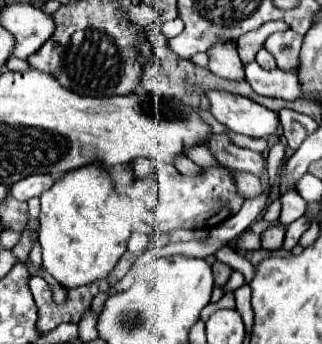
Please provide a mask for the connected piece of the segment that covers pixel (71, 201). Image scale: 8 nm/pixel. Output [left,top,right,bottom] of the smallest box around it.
[39,164,145,288]

